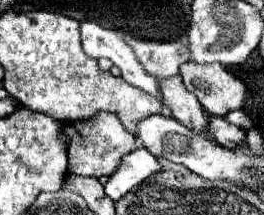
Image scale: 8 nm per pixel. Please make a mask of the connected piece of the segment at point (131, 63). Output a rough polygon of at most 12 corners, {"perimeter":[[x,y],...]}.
{"perimeter":[[81,22],[91,58],[109,58],[125,82],[161,98],[159,80],[143,68],[119,32]]}

